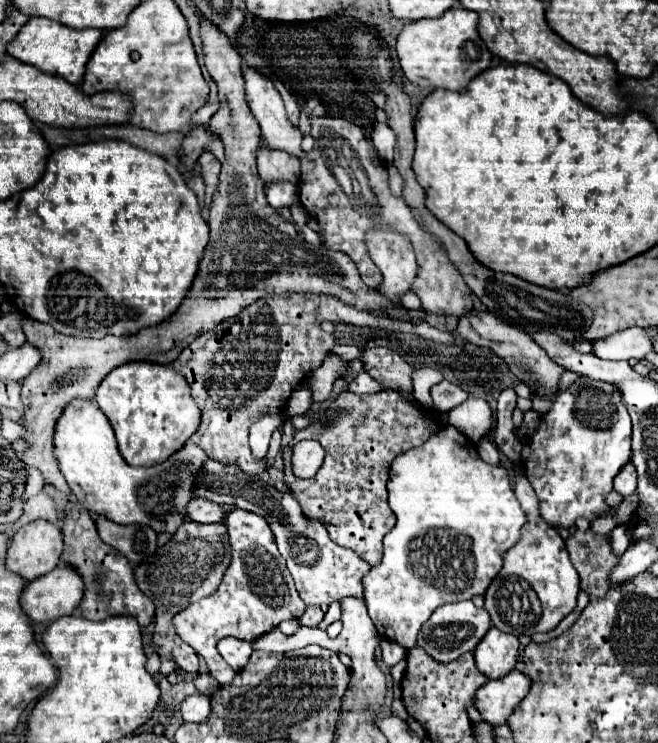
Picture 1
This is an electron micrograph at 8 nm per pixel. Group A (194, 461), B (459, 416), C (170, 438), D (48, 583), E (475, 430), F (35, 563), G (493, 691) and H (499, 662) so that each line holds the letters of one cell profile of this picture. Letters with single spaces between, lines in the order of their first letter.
A
B E
C
D
F
G
H

